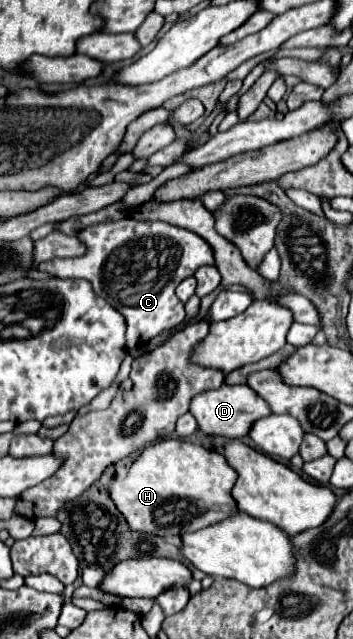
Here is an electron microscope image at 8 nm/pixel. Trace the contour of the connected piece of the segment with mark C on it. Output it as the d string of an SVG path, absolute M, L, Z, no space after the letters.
M133 218L117 222L93 224L79 232L79 240L87 246L87 254L79 258L55 258L41 262L37 270L57 278L87 280L97 296L103 296L127 322L127 348L145 346L155 336L181 324L185 318L183 302L175 296L175 288L201 266L213 266L211 246L197 234L165 224L137 222Z

